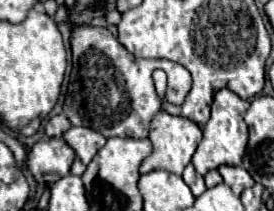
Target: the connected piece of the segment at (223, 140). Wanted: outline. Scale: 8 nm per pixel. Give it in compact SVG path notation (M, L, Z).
M227 88L219 90L215 94L213 104L211 104L211 118L203 126L203 140L193 154L193 166L201 176L205 176L209 170L215 170L223 164L241 166L241 158L247 148L247 126L243 122L247 108L249 108L249 102L241 100L235 92L231 92Z

